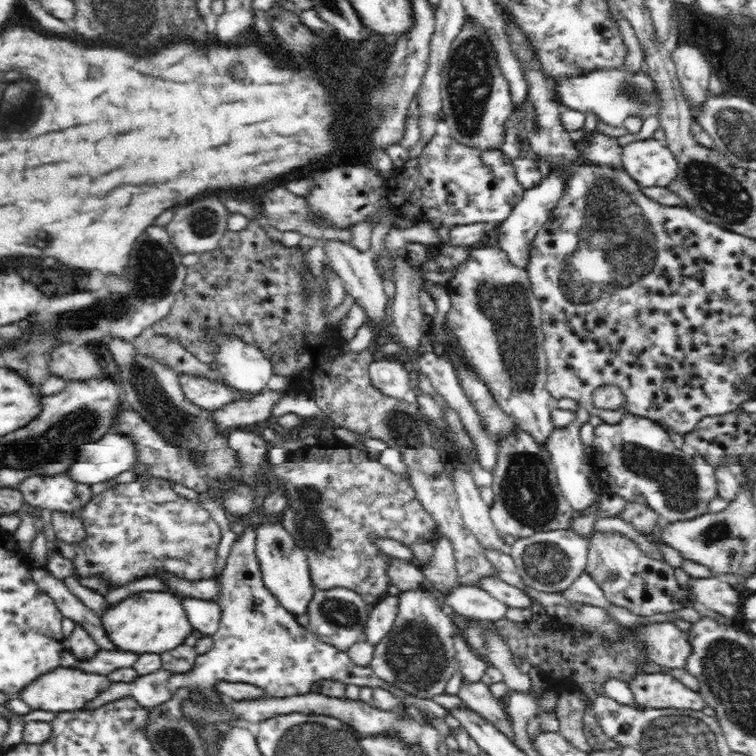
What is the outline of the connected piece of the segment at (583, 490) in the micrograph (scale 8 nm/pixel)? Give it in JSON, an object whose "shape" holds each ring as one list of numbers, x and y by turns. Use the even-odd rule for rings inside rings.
{"shape":[[578,404,576,420,572,424,568,424,568,426,555,426,554,424,550,436,546,438,546,442,543,445,545,450,550,454,552,463,554,464,560,490,564,498,576,510,577,515,592,512,594,503,598,501,598,496,593,491,589,481,590,475,593,472,592,466,587,464,588,455,585,453,583,443,579,436,582,424,589,422,589,419,590,414,584,407]]}

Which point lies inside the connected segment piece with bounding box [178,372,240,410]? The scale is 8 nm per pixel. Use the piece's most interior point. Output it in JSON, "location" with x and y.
{"location":[208,395]}

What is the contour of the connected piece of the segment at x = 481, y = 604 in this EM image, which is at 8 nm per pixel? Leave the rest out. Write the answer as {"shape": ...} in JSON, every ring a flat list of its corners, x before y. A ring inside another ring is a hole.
{"shape":[[459,583,446,595,448,597,443,598,445,604,473,622,492,622,506,617,508,609,506,604,496,600,487,590,482,590,479,586]]}

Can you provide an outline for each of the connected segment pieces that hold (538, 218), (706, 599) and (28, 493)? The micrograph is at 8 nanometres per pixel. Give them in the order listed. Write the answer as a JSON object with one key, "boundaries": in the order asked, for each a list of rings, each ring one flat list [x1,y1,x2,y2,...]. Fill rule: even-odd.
{"boundaries":[[[568,162,568,164,554,164,554,166,550,166,550,174,534,188,525,190,520,202,512,209,510,216,500,223,499,248,504,250,510,257,510,260,520,268,526,269,531,243,536,234,540,232,542,224,548,222,550,212,552,212,553,208,556,208,558,201,564,194,564,189,567,185,565,172,572,163,575,164,575,162]],[[718,575,711,578,690,577,688,586,696,601,706,609,723,617,737,619,743,594,736,591,725,577]],[[66,473,30,477,16,487,21,490,25,502,38,511,48,509,78,516,80,508,92,498,89,485,70,479]]]}

